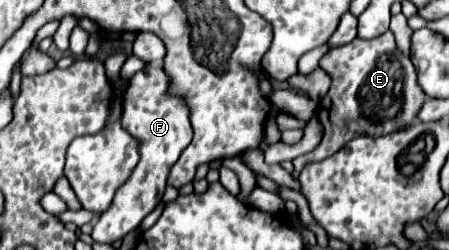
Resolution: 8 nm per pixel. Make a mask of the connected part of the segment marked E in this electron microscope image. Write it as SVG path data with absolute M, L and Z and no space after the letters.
M385 31L375 39L357 37L347 45L331 49L331 53L321 59L321 69L331 75L331 89L325 99L321 99L317 113L323 125L323 139L317 149L307 153L305 157L293 159L293 178L298 178L301 169L309 161L323 161L331 157L355 137L381 137L409 127L417 119L427 99L417 81L411 59L397 51L391 31Z

